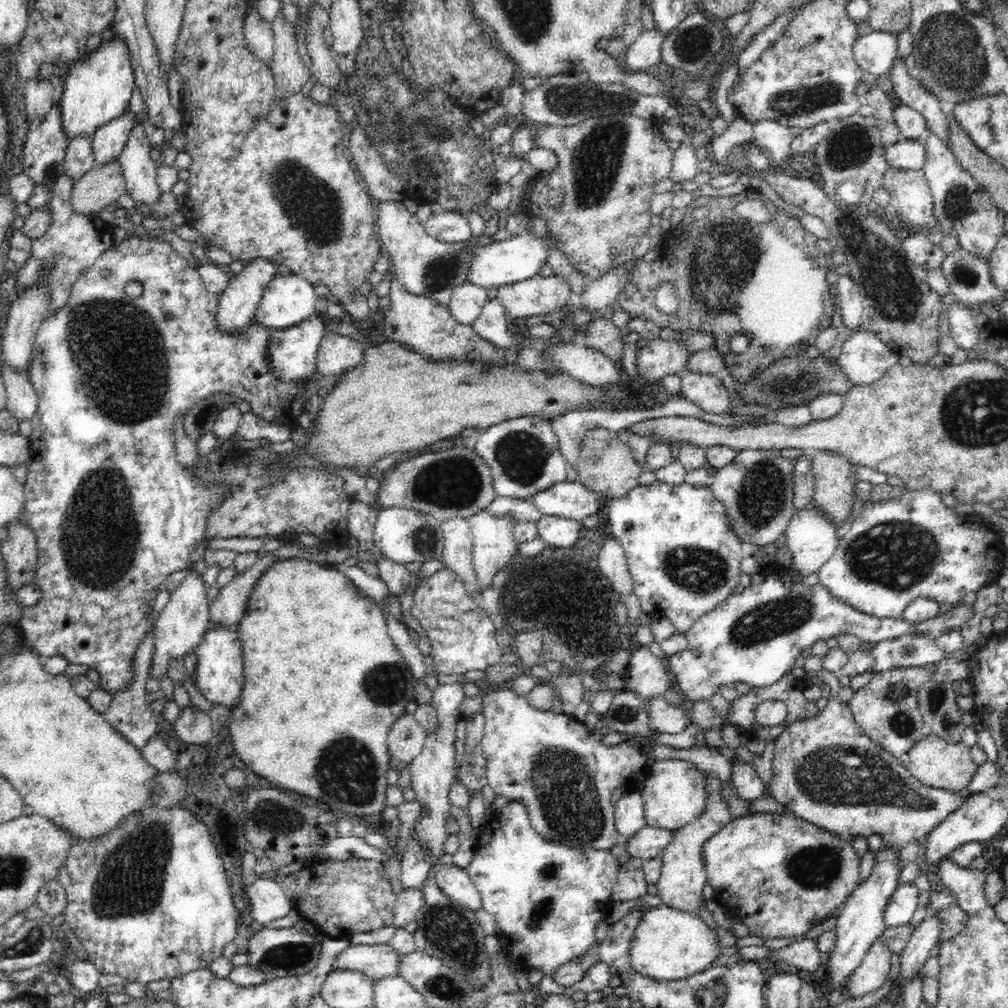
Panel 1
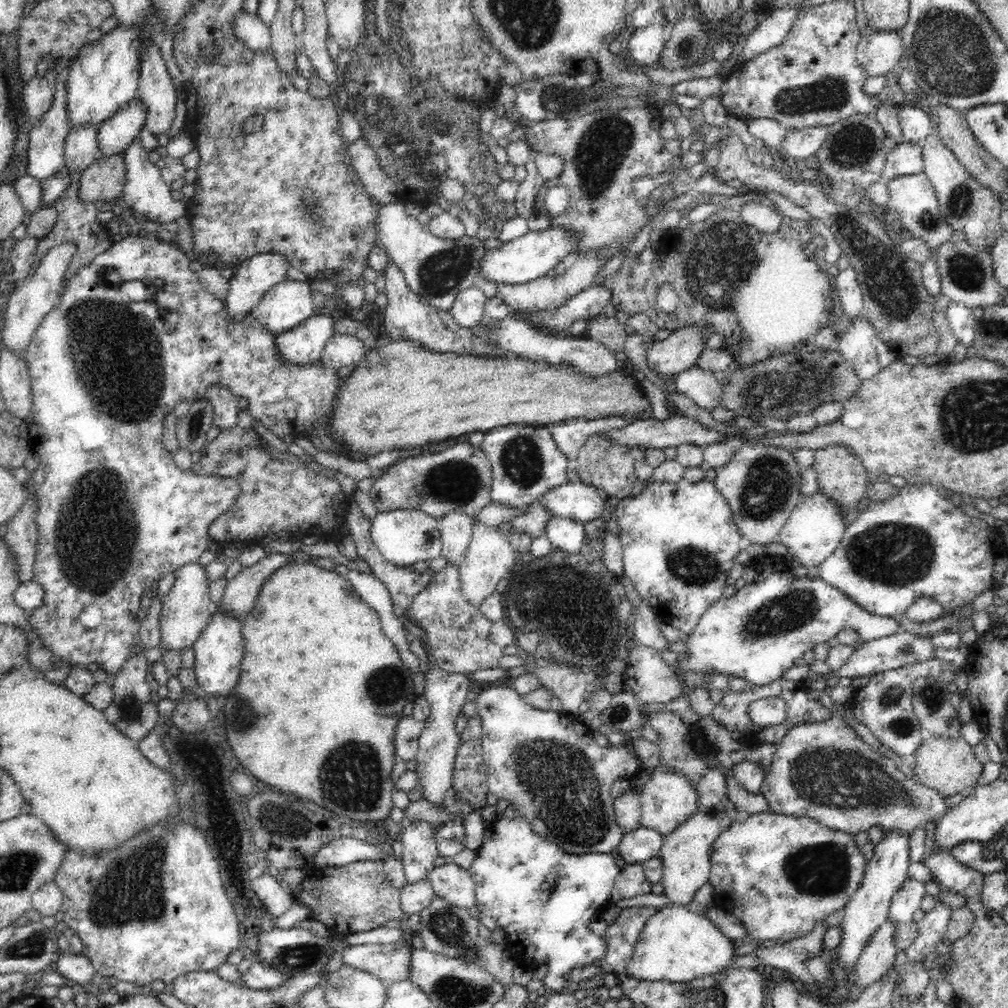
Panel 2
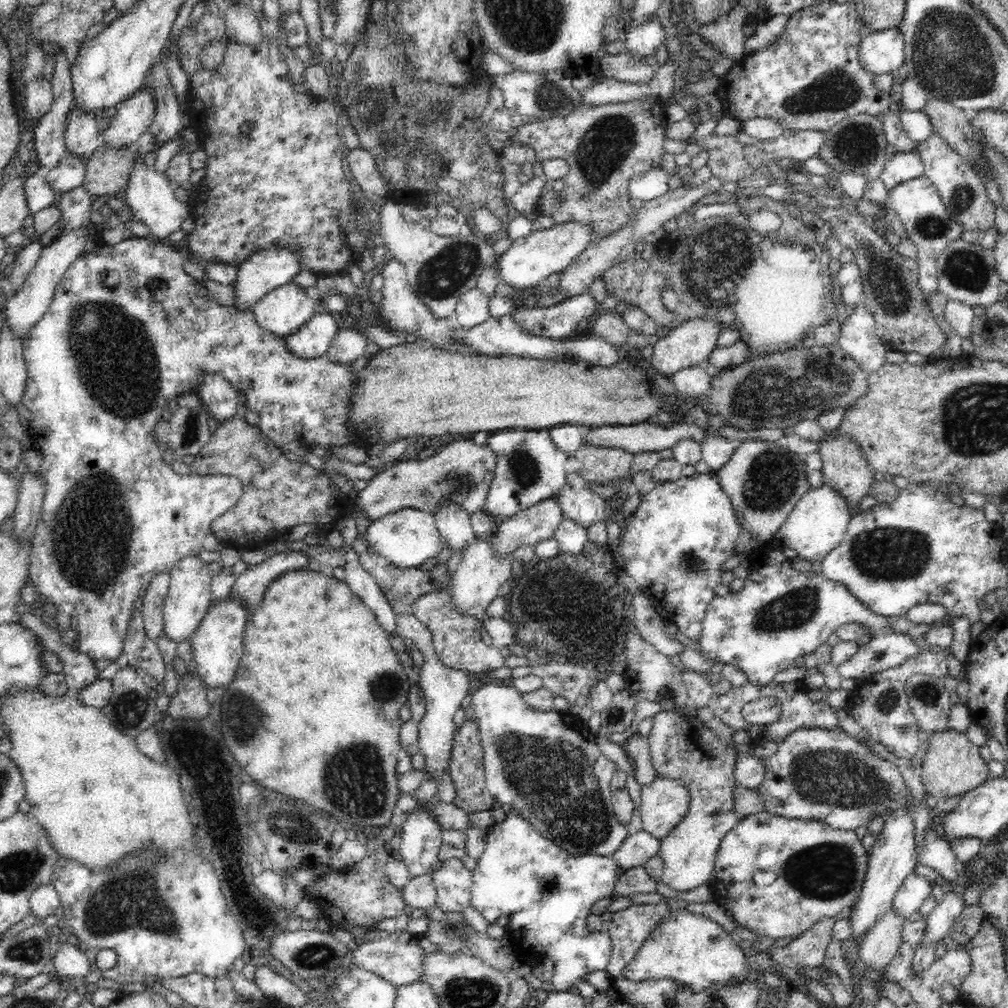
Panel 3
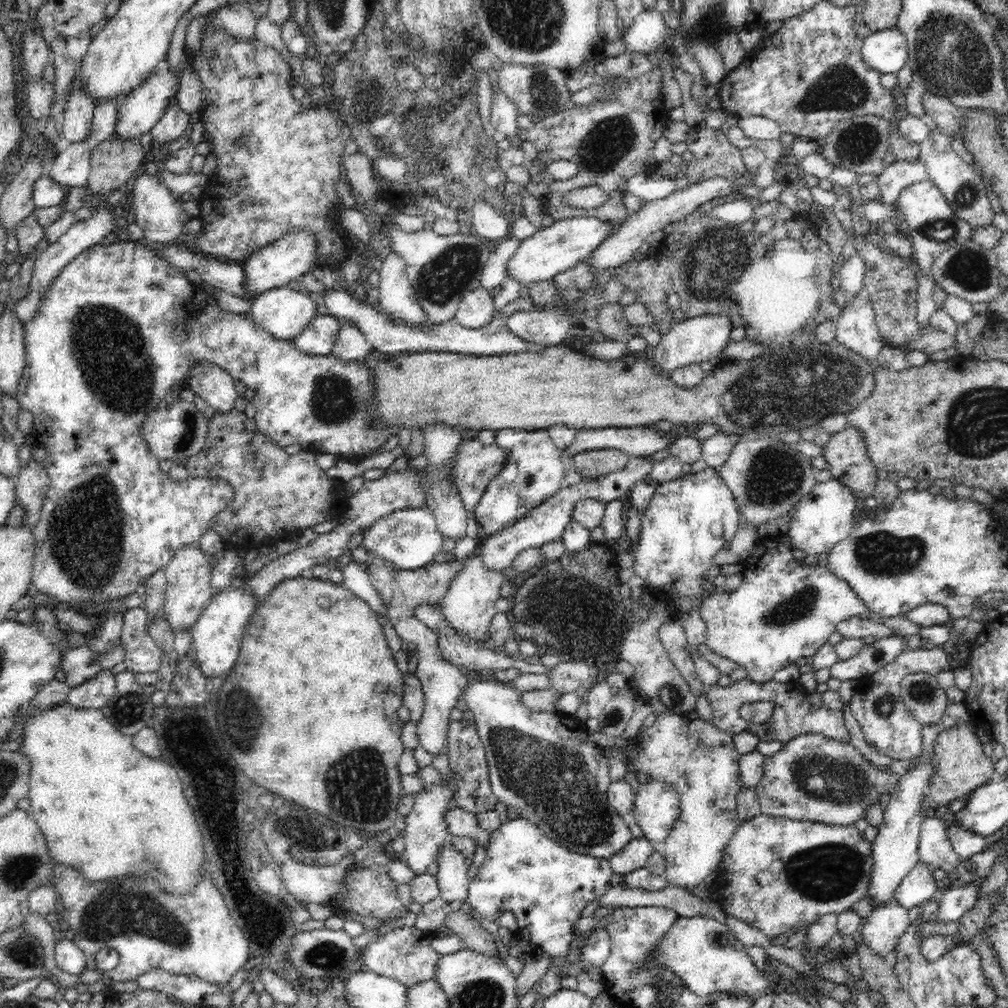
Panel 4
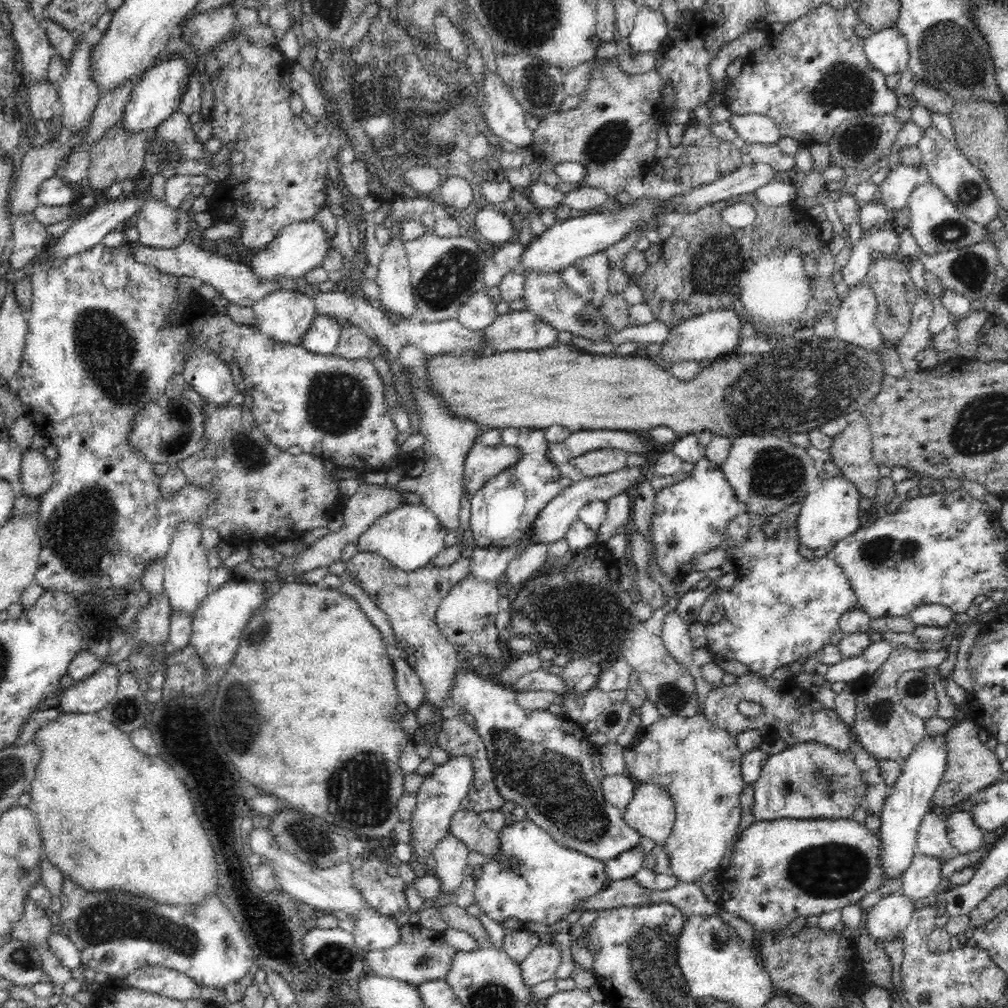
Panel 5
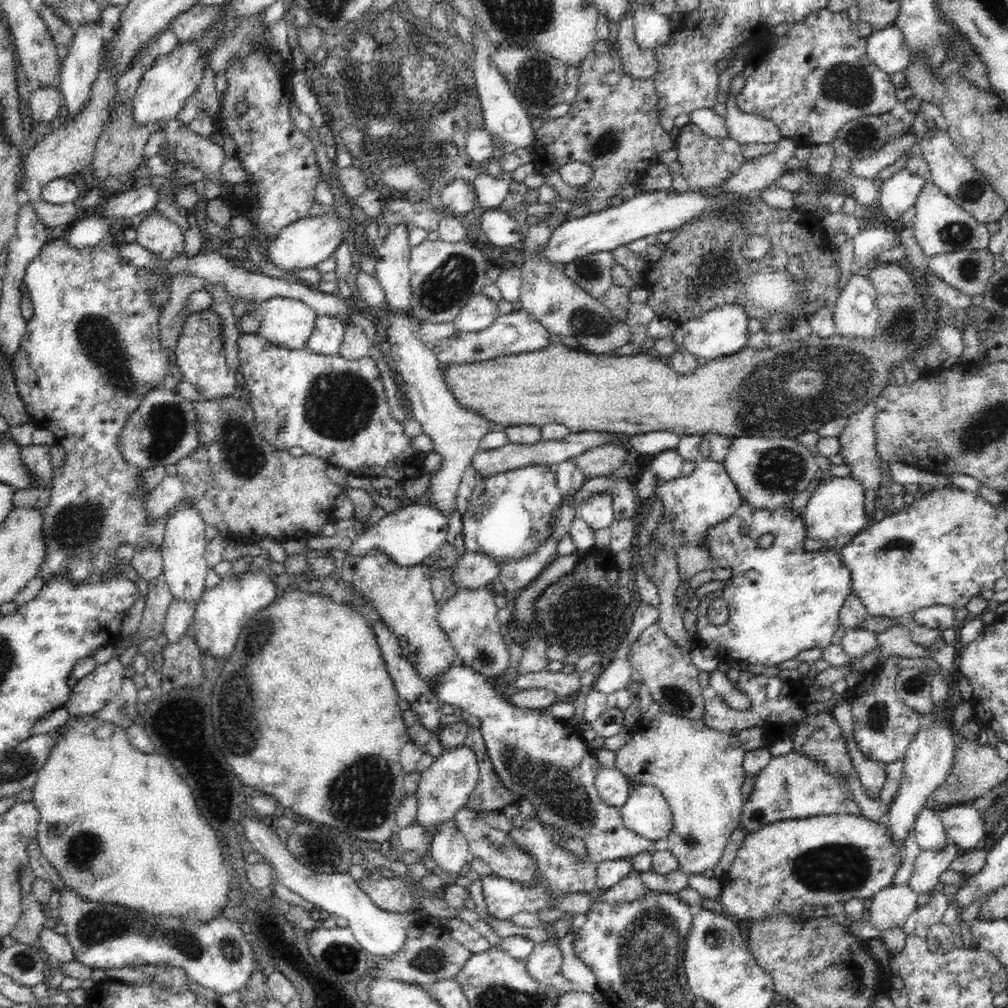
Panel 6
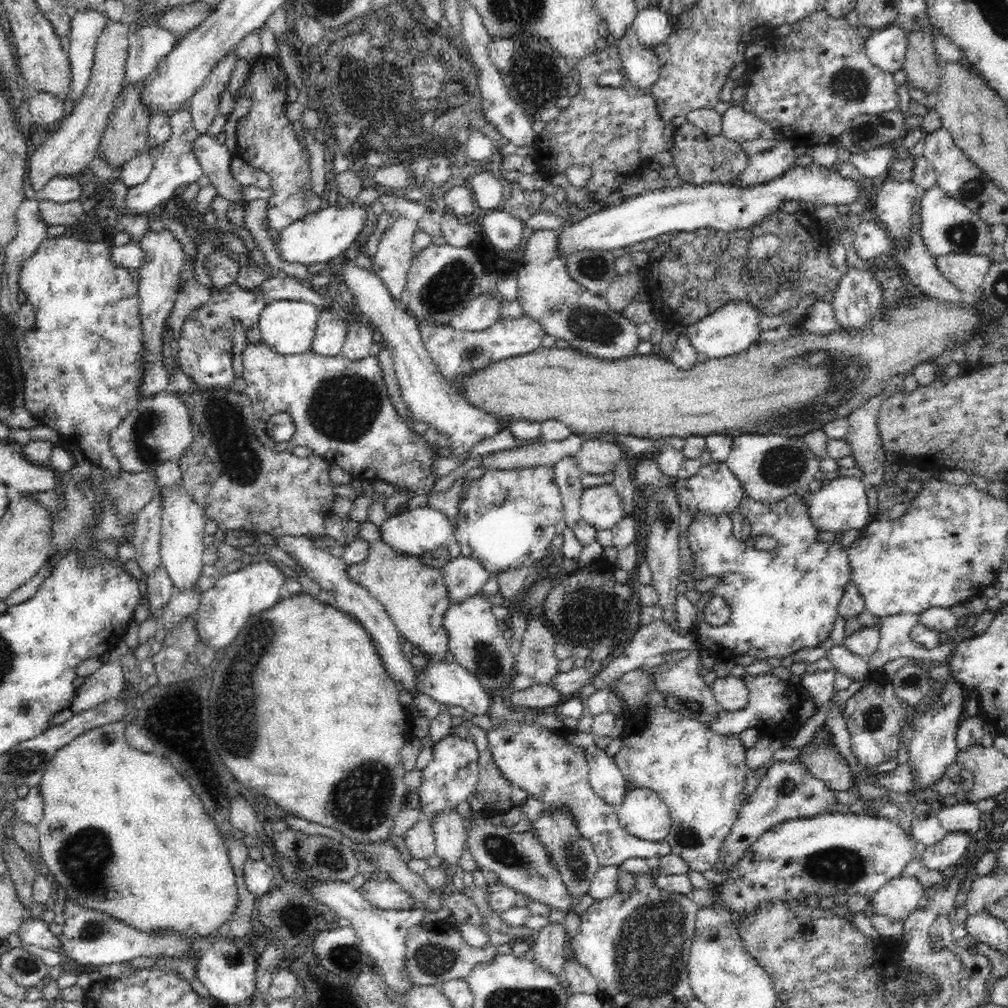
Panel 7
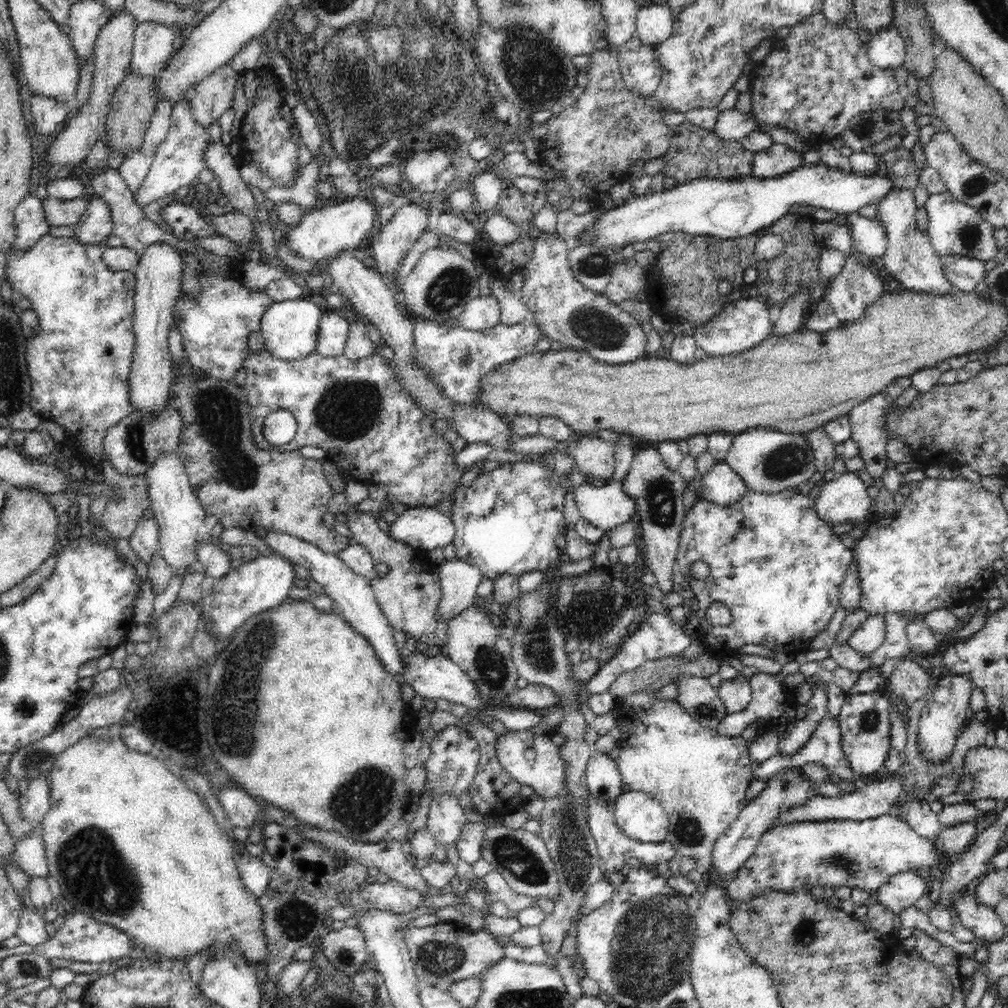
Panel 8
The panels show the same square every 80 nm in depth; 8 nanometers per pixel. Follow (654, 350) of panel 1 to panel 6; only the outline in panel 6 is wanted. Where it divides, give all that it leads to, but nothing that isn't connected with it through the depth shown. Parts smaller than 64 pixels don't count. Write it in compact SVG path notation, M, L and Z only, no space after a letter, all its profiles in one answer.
M737 303L726 304L713 308L698 318L688 319L679 323L671 336L676 350L687 350L696 358L706 358L708 361L736 354L747 347L748 321L750 320L745 308Z

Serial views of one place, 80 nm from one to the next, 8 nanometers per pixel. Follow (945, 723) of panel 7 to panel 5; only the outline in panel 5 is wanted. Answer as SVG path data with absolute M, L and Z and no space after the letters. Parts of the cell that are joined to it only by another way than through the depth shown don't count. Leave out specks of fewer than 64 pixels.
M934 736L924 738L915 746L914 750L904 759L901 766L901 774L890 788L885 800L884 808L880 814L882 840L882 852L880 857L884 863L884 871L887 872L886 882L903 875L912 864L916 850L916 838L919 824L924 814L932 807L934 791L941 783L948 763L949 744L946 736Z

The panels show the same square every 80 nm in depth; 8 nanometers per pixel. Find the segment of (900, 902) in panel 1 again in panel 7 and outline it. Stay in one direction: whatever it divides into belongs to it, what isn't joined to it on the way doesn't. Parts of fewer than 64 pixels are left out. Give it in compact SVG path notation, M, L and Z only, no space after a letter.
M967 832L946 833L940 841L926 847L921 866L928 870L937 870L939 873L948 866L954 867L964 852L969 850L970 839L971 836Z

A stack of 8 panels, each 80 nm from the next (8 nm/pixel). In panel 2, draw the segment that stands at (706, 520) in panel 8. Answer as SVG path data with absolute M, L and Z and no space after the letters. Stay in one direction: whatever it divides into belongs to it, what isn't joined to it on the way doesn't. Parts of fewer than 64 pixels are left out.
M761 555L759 559L754 561L753 567L755 568L757 575L755 580L751 583L746 583L743 588L740 588L740 590L734 593L733 596L730 596L730 598L720 598L720 600L716 601L715 604L702 616L700 622L698 622L698 626L694 628L694 632L690 634L688 640L686 640L688 652L678 656L678 669L676 672L678 672L681 680L685 682L686 690L687 688L692 690L694 686L707 686L707 676L704 676L705 672L708 673L708 675L718 673L724 674L727 678L730 676L742 678L747 681L748 686L766 686L781 679L782 675L794 666L794 661L797 658L803 657L805 652L813 650L818 644L827 642L830 638L837 637L842 630L850 629L856 631L856 633L860 635L859 638L862 642L890 637L901 631L901 625L898 620L870 614L870 612L867 612L864 608L850 600L849 597L846 597L846 594L842 593L842 591L826 584L821 578L814 578L814 580L808 580L808 578L794 578L790 572L784 572L780 566L788 567L788 563L784 561L778 562L776 555Z

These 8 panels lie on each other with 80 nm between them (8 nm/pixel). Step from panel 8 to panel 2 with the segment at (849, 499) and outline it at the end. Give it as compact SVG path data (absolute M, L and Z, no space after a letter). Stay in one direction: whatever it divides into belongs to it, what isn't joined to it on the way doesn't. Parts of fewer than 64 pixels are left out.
M816 492L812 496L801 498L796 508L790 513L786 524L779 534L779 542L787 546L794 558L806 568L820 566L841 543L845 533L844 516L839 513L837 504L826 498L823 492Z

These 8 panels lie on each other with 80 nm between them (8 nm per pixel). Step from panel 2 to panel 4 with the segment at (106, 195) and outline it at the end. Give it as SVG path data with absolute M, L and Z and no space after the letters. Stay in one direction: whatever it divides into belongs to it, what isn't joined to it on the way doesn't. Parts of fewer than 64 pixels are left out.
M112 136L109 140L103 141L99 146L96 146L90 156L90 172L87 179L87 185L84 190L90 194L105 194L112 193L120 189L121 185L125 184L141 171L146 163L147 157L142 152L141 138L126 140L126 138L118 138Z

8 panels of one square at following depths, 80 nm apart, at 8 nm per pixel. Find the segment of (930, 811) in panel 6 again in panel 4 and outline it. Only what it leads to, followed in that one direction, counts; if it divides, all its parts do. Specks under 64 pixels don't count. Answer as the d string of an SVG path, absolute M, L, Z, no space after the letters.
M932 812L926 815L921 822L917 851L919 860L931 868L942 868L949 877L956 874L961 858L954 852L944 822L935 817Z

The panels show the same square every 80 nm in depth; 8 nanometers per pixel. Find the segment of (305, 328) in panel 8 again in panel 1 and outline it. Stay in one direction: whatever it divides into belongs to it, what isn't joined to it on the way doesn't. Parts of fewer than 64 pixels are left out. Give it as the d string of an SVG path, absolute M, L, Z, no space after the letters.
M278 274L263 292L255 320L271 330L293 327L317 314L314 284L302 275Z

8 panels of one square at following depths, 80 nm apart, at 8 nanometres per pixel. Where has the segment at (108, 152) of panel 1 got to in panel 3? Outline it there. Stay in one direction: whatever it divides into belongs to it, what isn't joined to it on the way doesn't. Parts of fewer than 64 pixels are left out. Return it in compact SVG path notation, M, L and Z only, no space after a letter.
M144 85L134 96L116 106L116 114L104 128L101 142L104 145L122 148L136 143L142 133L149 131L157 114L156 93Z

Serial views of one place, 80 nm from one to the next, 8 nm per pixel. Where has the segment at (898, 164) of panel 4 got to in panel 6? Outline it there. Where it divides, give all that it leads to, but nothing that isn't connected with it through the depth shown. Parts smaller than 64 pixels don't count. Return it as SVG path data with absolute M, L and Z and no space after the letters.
M906 168L898 170L892 178L879 183L880 212L896 222L900 214L916 204L924 184L925 178L911 174Z

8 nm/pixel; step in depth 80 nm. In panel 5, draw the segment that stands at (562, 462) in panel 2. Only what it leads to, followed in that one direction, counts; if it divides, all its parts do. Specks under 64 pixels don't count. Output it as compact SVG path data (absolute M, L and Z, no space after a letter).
M505 428L500 429L501 443L506 446L522 448L520 460L486 481L472 496L469 528L472 531L473 543L471 549L478 547L511 547L524 545L524 549L533 542L527 538L531 533L536 515L550 500L562 492L560 484L560 469L546 458L546 440L544 429Z

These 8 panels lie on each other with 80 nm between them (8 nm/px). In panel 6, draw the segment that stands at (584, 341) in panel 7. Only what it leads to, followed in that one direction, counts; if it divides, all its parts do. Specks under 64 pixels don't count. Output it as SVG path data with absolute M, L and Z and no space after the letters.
M536 223L524 229L522 238L523 259L521 267L520 298L522 309L530 313L548 331L558 336L574 336L579 342L579 349L596 355L609 355L614 348L629 344L632 326L618 320L601 303L600 299L590 296L582 287L566 276L564 265L546 261L541 252L551 237L552 228L546 223Z

